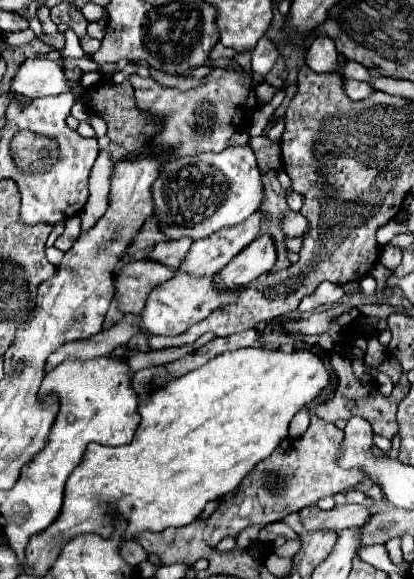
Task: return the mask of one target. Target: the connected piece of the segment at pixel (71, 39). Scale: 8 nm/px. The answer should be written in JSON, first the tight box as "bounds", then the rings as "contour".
{"bounds":[58,30,92,60],"contour":[[[66,30],[66,50],[58,50],[62,58],[86,58],[86,60],[92,60],[84,54],[80,42],[78,42],[78,36],[72,32],[72,30]]]}

